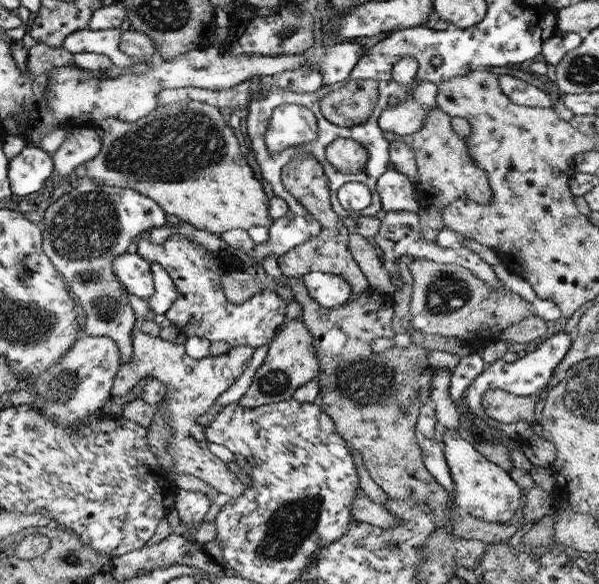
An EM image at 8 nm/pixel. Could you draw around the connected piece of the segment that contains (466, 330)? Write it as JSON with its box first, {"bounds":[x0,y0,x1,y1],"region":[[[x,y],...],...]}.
{"bounds":[409,258,533,341],"region":[[[426,258],[410,263],[413,285],[409,324],[422,334],[458,337],[466,341],[492,341],[511,325],[533,314],[532,304],[506,286],[489,287],[472,271],[455,263],[441,264]]]}

